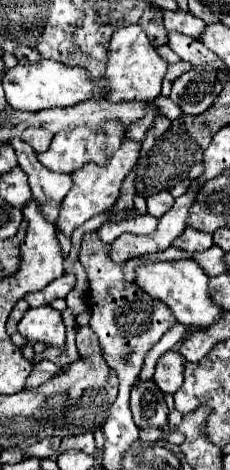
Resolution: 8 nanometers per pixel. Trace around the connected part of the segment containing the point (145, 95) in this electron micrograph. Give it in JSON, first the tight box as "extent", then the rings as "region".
{"extent":[105,24,169,102],"region":[[[129,24],[129,26],[115,30],[115,34],[111,36],[109,62],[107,62],[107,72],[105,72],[105,76],[109,78],[109,92],[105,100],[109,102],[121,102],[121,100],[151,102],[155,96],[161,94],[161,80],[165,78],[167,66],[169,64],[157,54],[157,50],[149,42],[141,24]]]}

